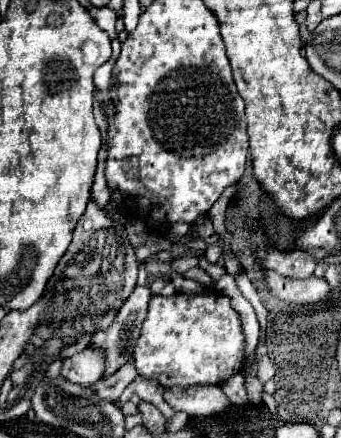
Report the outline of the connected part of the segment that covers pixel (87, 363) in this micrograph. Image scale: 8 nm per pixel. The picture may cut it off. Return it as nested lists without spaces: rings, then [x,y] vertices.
[[[89,346],[83,352],[67,358],[63,362],[61,376],[73,384],[85,384],[85,386],[95,384],[97,380],[103,378],[101,352],[97,354],[97,350],[91,350],[91,346]]]

